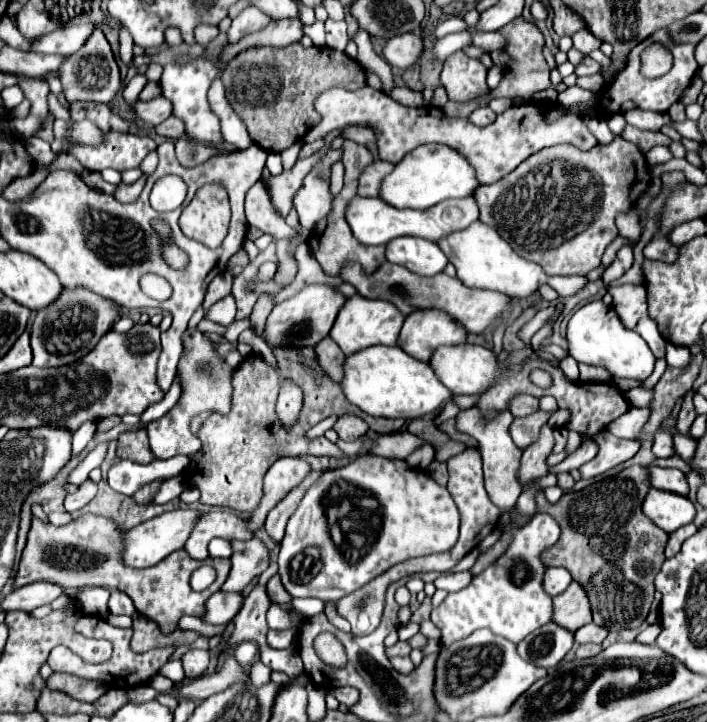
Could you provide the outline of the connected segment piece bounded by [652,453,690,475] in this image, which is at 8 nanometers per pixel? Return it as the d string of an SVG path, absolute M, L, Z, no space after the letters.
M672 455L672 457L666 457L666 459L656 459L652 465L658 465L658 467L676 467L676 469L680 469L680 471L684 471L684 475L688 475L690 473L690 467L688 467L688 463L684 463L682 461L682 457L680 455Z

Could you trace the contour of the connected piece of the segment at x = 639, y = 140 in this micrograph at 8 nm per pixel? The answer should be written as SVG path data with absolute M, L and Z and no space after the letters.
M626 125L626 129L620 133L626 141L638 145L638 149L642 153L648 153L654 145L670 145L670 139L666 135L662 135L660 131L640 131L632 125Z

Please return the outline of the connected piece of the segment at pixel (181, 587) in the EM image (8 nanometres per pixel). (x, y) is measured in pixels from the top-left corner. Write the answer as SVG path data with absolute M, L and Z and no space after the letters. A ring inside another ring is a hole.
M84 513L82 517L70 521L68 525L52 525L44 523L36 517L32 517L26 547L22 551L22 559L18 565L18 573L14 577L14 587L24 587L28 583L36 581L48 581L64 589L80 589L88 585L98 585L106 589L120 589L128 597L132 597L134 607L138 613L154 621L162 633L172 633L178 627L178 619L182 615L194 615L202 617L206 611L206 601L212 593L220 591L224 585L228 571L230 571L230 559L212 559L206 557L204 561L192 559L184 549L174 551L174 555L164 557L160 563L148 567L148 569L136 569L124 563L124 531L108 517ZM198 565L212 565L216 567L216 583L208 587L208 591L196 593L190 587L190 575Z

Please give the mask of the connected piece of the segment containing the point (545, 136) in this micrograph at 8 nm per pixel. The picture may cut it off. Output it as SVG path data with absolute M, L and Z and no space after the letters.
M332 87L326 89L324 95L320 93L318 99L314 101L314 109L322 115L322 121L306 135L304 141L310 143L314 139L324 139L328 131L338 131L344 129L346 125L370 125L370 129L376 135L380 159L398 163L406 151L412 151L418 145L442 143L452 147L454 151L464 155L468 163L472 163L480 185L490 185L502 179L504 175L508 175L510 171L514 171L524 159L528 159L532 153L544 147L570 143L582 149L582 133L590 133L582 123L582 119L568 115L556 121L554 125L546 125L544 117L552 107L554 105L546 107L546 103L530 101L524 105L510 107L508 111L498 115L494 123L486 127L476 127L468 119L450 119L446 115L440 115L440 109L432 105L420 109L404 107L394 99L390 99L386 93L376 91L372 87L364 87L356 91L348 91L344 87Z

